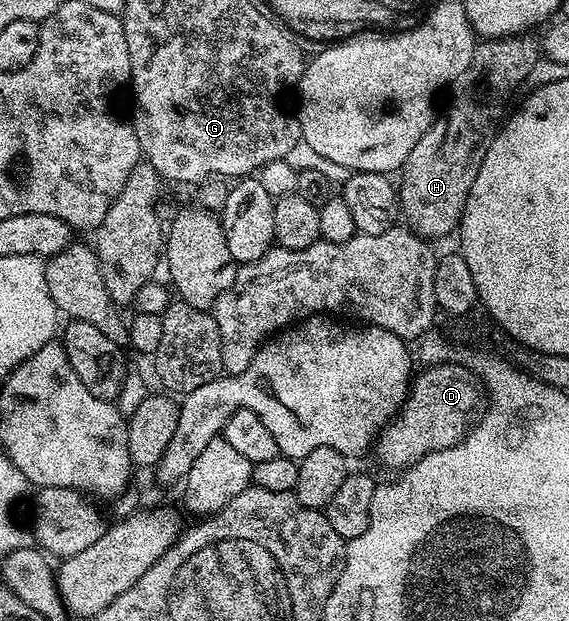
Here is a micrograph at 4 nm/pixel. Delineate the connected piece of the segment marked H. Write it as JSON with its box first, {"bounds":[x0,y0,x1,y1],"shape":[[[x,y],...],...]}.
{"bounds":[399,34,543,242],"shape":[[[533,34],[522,36],[505,36],[502,40],[482,39],[473,51],[471,62],[463,74],[453,81],[453,101],[445,113],[438,115],[433,124],[415,142],[415,150],[407,154],[405,165],[399,170],[399,199],[401,201],[401,216],[404,223],[418,236],[436,242],[440,236],[449,236],[458,231],[461,215],[467,202],[467,194],[471,194],[471,186],[475,182],[475,174],[479,174],[479,166],[483,166],[483,158],[497,136],[497,129],[506,119],[505,103],[509,95],[517,87],[524,85],[535,62],[543,56],[538,37]]]}

